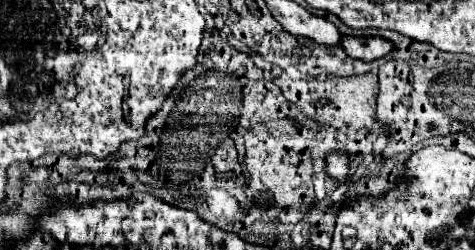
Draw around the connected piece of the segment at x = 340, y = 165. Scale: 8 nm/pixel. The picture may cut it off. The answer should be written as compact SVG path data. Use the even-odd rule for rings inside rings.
M331 151L325 157L325 171L331 177L335 177L339 183L345 183L347 173L349 173L349 163L351 163L349 151Z

